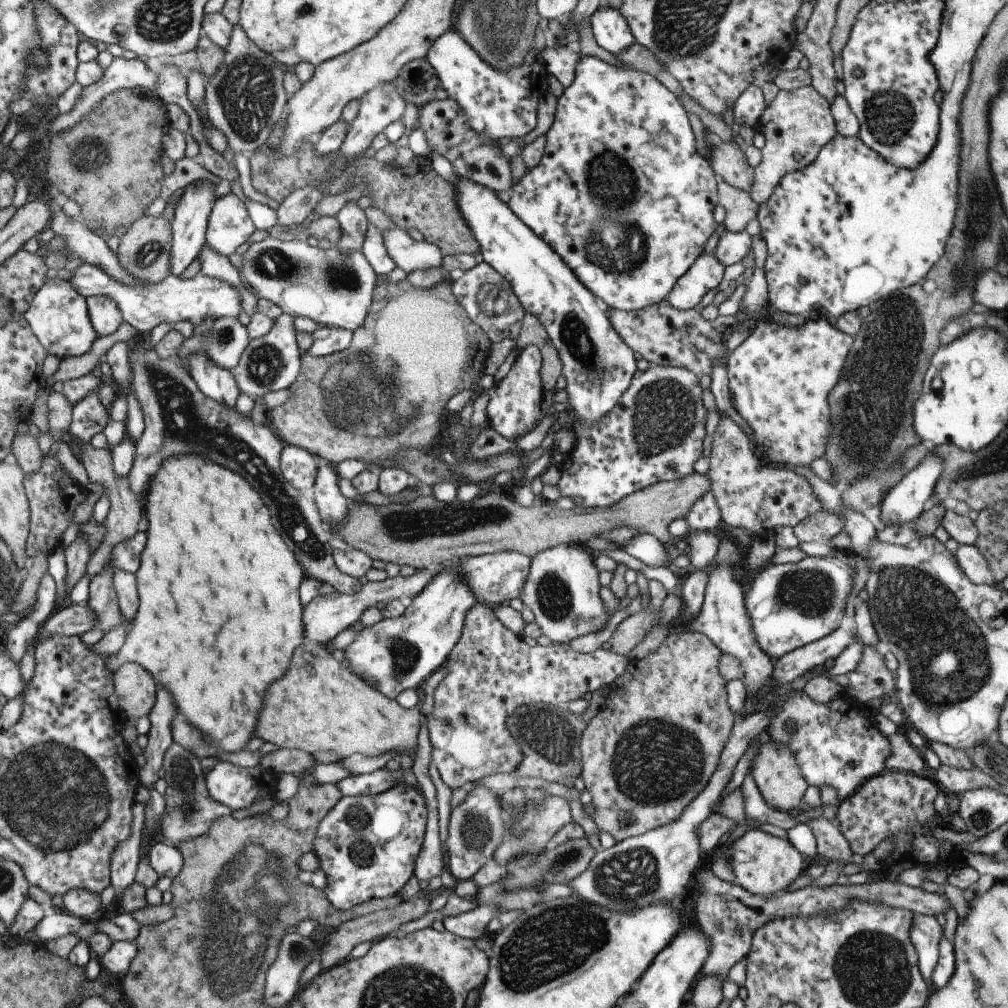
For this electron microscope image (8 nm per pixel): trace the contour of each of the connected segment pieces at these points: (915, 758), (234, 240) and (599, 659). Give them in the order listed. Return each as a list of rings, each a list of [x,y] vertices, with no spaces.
[[[901,729],[888,737],[891,744],[891,756],[885,760],[885,769],[887,771],[897,771],[920,775],[925,768],[922,756],[919,756],[913,746],[906,741],[906,736]]]
[[[232,193],[216,199],[203,236],[204,246],[209,246],[219,256],[228,257],[255,233],[248,210]]]
[[[476,603],[465,614],[461,636],[449,652],[443,668],[443,680],[433,688],[433,708],[427,716],[427,736],[431,748],[431,763],[437,768],[441,782],[450,791],[461,788],[467,782],[495,774],[514,772],[523,758],[521,748],[511,736],[507,719],[515,710],[527,704],[549,704],[565,707],[569,701],[581,699],[584,694],[593,693],[613,683],[627,667],[629,660],[610,650],[599,648],[591,654],[574,652],[568,645],[551,643],[549,646],[527,646],[520,636],[507,630],[494,616],[493,608]]]

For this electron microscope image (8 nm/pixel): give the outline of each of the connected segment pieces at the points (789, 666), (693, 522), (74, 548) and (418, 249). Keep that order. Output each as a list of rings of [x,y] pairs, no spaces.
[[[839,626],[820,640],[787,652],[773,664],[773,680],[787,684],[803,672],[823,665],[825,660],[835,659],[847,645],[858,640],[856,633],[855,628],[843,630]]]
[[[710,491],[705,492],[684,516],[684,520],[691,532],[713,532],[720,522],[719,508]]]
[[[78,532],[75,540],[65,548],[65,558],[68,564],[69,576],[67,576],[67,592],[71,594],[73,588],[81,582],[81,578],[87,572],[87,564],[91,560],[91,546],[87,542],[87,536]]]
[[[398,227],[385,230],[382,232],[382,240],[391,262],[406,274],[413,272],[413,270],[442,268],[443,254],[439,248],[426,241],[415,242],[405,230]]]

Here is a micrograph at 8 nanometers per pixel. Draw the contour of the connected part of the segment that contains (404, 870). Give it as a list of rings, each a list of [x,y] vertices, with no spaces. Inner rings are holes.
[[[398,783],[373,795],[342,796],[317,824],[312,852],[326,878],[325,900],[345,911],[371,899],[397,895],[413,875],[427,810],[419,788]]]

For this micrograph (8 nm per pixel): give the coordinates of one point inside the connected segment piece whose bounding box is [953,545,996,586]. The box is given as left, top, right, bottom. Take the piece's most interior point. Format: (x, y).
(972, 564)

